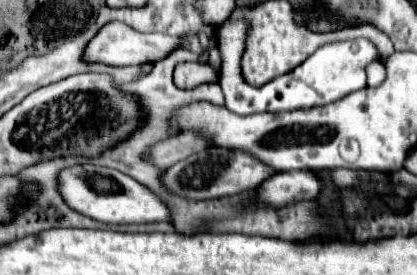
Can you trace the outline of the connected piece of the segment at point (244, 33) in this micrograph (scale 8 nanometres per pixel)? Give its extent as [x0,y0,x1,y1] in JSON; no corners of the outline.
[215,17,381,115]

